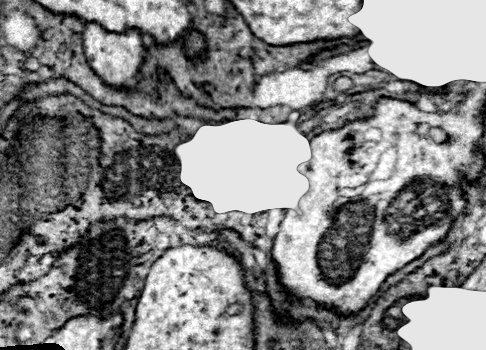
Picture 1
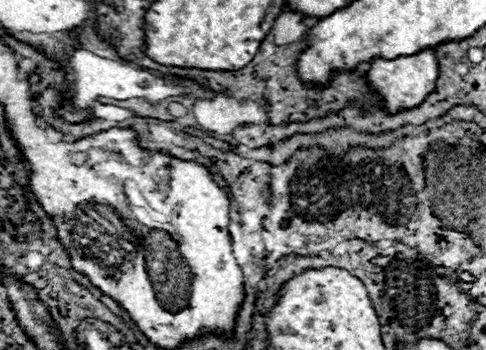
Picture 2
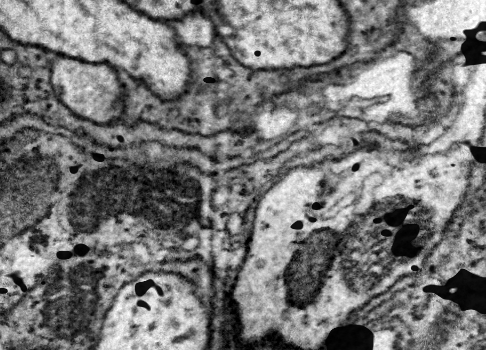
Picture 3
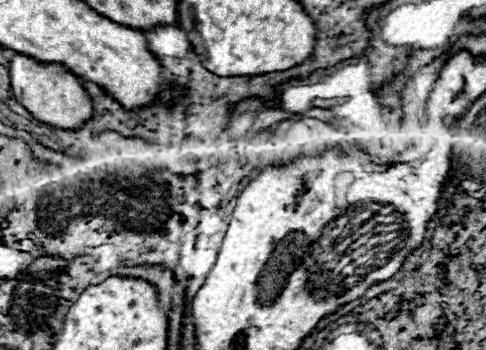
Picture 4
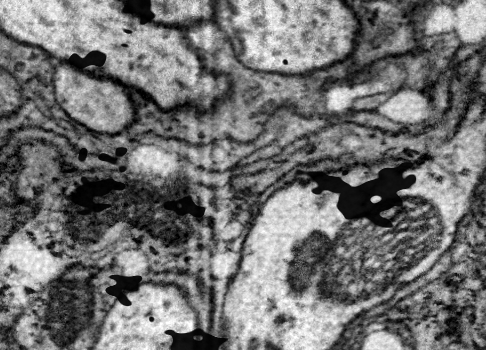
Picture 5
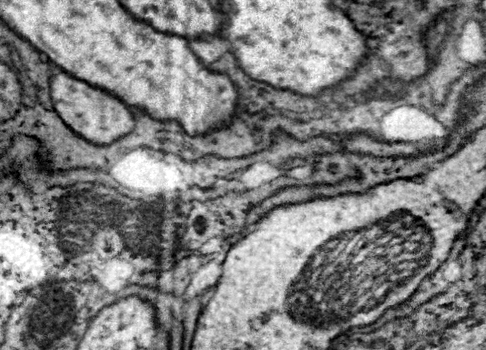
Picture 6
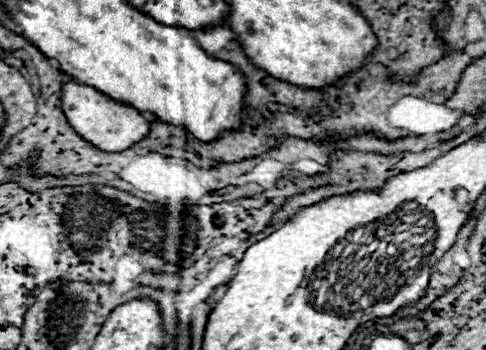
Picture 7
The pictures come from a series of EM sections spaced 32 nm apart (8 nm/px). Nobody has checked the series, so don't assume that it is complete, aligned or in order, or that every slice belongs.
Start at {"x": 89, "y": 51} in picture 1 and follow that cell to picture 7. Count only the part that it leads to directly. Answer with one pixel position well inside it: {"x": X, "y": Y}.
{"x": 112, "y": 128}

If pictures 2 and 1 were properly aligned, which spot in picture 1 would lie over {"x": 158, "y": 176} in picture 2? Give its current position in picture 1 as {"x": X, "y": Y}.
{"x": 359, "y": 149}

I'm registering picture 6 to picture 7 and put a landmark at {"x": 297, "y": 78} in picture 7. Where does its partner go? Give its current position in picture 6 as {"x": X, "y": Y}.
{"x": 294, "y": 89}

